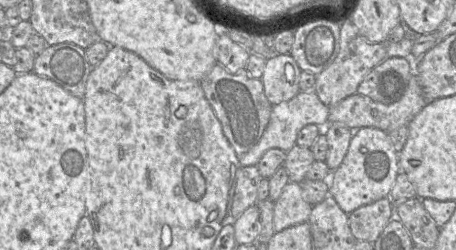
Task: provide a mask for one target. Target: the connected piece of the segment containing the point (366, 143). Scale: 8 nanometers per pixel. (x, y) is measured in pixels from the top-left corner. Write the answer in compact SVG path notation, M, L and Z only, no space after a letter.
M372 127L354 130L342 163L328 179L329 194L345 213L350 214L361 206L389 197L400 168L398 152L395 151L388 133Z

